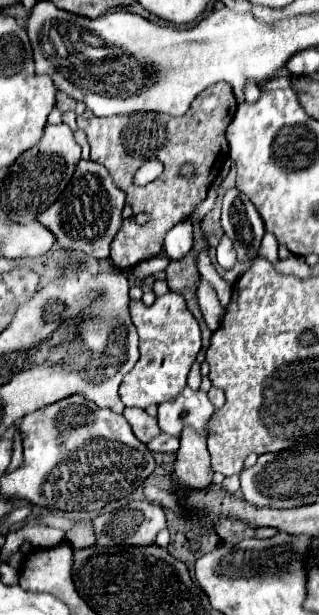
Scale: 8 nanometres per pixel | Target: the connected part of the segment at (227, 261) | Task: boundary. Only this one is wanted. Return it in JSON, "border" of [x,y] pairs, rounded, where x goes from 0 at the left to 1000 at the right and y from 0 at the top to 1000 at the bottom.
{"border":[[[715,384],[690,387],[690,397],[683,397],[683,429],[702,439],[721,439],[740,429],[740,407],[734,407],[727,390]]]}

